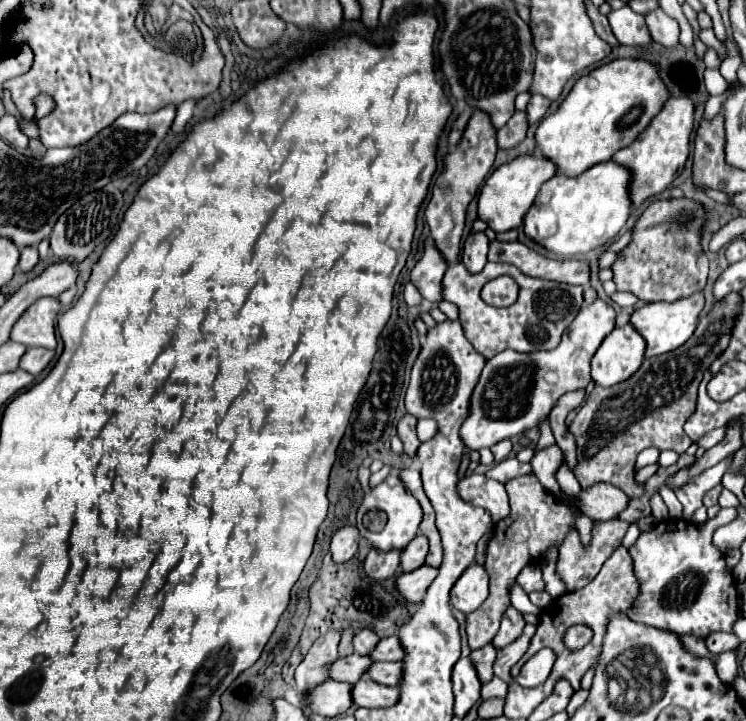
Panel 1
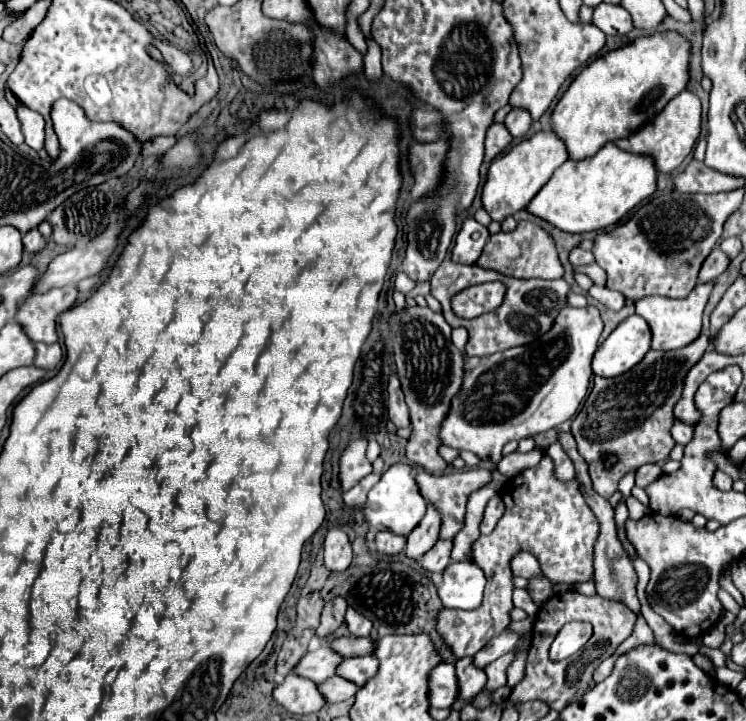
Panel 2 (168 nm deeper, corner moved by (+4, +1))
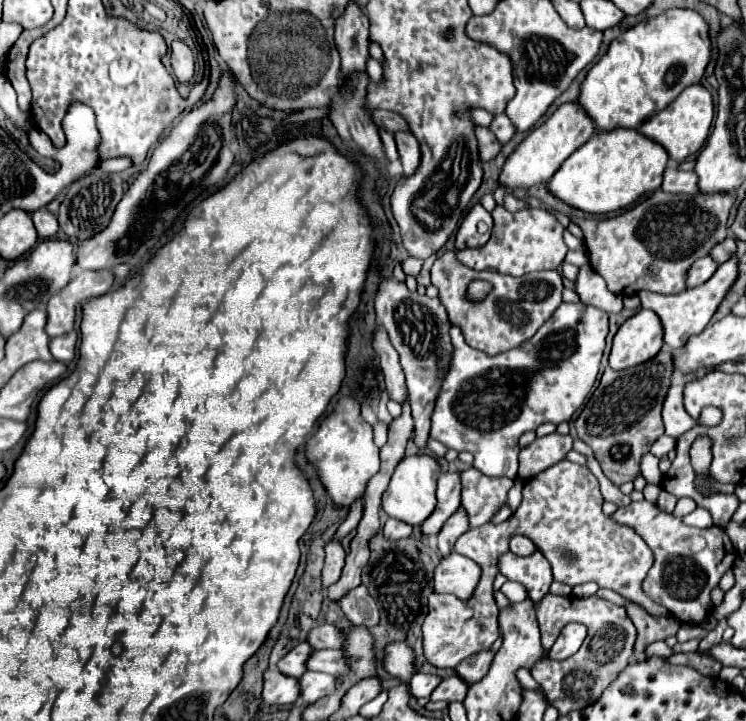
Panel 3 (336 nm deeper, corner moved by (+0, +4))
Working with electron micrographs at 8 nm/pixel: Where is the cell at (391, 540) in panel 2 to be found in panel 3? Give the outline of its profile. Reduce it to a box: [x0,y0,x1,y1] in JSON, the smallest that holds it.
[383,518,413,540]

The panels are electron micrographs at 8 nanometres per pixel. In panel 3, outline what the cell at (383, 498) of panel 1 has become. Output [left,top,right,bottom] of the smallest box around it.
[383,454,439,526]

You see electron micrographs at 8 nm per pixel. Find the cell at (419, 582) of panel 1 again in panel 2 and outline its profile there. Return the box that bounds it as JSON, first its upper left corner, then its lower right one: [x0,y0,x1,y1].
[419,541,451,573]

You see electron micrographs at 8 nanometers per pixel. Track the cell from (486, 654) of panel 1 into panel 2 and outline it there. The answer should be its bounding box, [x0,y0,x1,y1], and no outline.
[455,657,485,699]

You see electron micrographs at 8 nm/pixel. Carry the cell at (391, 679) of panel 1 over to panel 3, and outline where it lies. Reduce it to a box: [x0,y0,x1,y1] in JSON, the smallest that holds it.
[307,650,349,674]

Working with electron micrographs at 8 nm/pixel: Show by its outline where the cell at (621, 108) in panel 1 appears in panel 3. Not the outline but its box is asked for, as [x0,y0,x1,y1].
[579,8,711,130]

